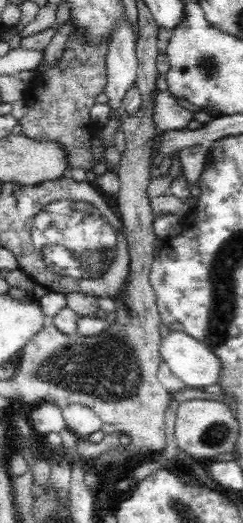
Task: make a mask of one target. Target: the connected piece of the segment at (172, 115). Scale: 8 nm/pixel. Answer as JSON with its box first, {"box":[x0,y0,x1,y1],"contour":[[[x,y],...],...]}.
{"box":[153,90,193,131],"contour":[[[157,90],[153,96],[155,131],[181,130],[192,122],[193,109],[173,98],[169,92]]]}

